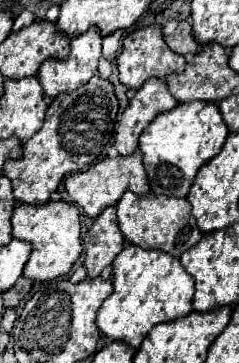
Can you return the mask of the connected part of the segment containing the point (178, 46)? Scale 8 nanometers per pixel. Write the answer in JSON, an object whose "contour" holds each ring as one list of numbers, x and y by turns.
{"contour":[[181,21,177,31,173,35,169,35,167,39,167,47,179,55,187,55,187,53,199,53,201,51,201,45,193,39,191,35,191,25,189,21]]}

